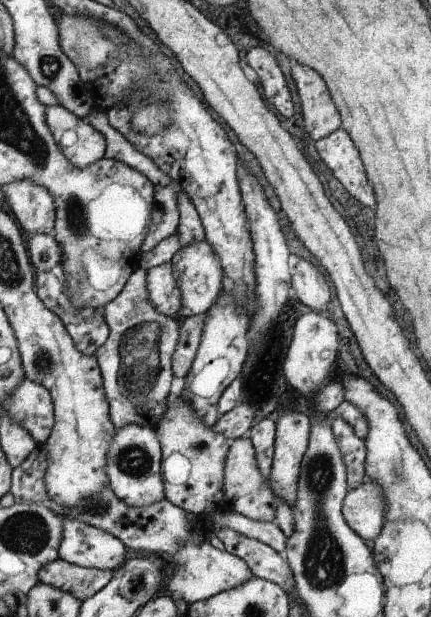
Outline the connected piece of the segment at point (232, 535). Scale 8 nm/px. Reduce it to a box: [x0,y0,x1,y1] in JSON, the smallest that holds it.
[216,528,295,593]

